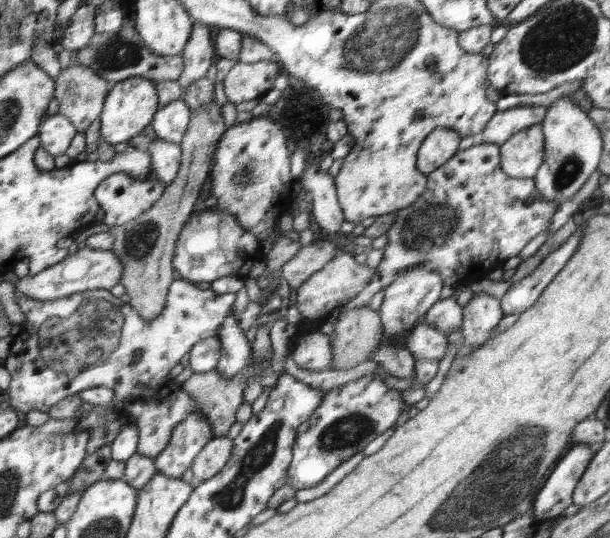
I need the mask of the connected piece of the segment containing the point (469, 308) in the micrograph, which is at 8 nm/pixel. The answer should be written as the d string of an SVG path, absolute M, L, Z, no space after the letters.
M475 294L472 301L463 307L463 328L466 343L473 348L482 346L490 339L490 332L499 326L504 318L501 301L487 294Z

